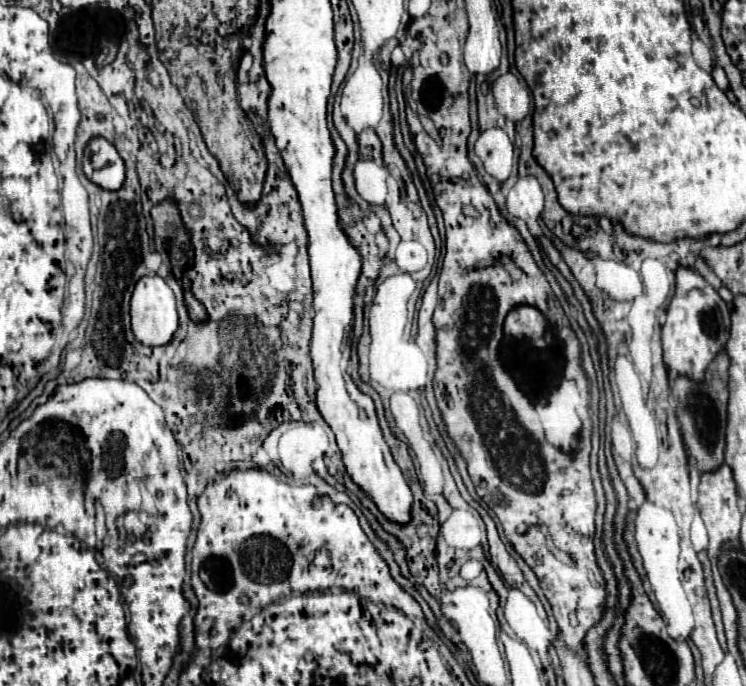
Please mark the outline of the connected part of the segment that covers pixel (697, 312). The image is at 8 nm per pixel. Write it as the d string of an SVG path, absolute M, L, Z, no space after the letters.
M679 266L675 272L675 294L667 308L667 320L661 328L663 360L669 370L677 370L693 380L703 380L707 364L729 338L729 308L717 290L693 268Z

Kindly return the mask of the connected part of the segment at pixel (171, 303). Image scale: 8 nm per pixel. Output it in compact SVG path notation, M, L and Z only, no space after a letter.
M151 274L137 282L133 290L133 298L131 298L131 326L133 326L135 338L143 346L153 348L153 346L165 346L171 342L179 326L179 316L177 316L177 306L175 306L175 294L161 276Z

